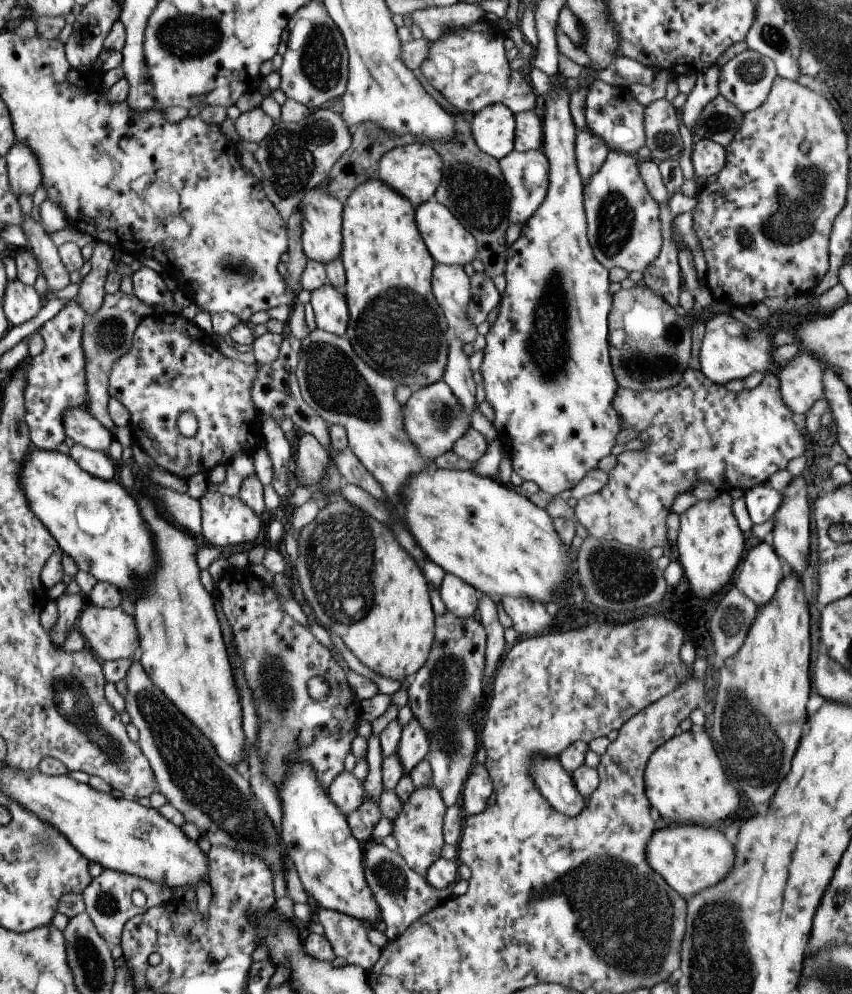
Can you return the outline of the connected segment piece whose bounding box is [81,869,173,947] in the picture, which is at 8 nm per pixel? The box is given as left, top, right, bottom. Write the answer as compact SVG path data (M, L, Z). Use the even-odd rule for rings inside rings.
M103 869L98 876L91 878L89 884L83 889L81 896L84 902L84 911L91 919L95 930L107 942L108 946L112 947L115 944L120 944L124 922L127 922L132 916L145 912L148 908L170 902L172 893L173 891L165 885L158 885L135 875ZM133 892L143 894L145 902L141 906L133 904L133 900L131 900Z

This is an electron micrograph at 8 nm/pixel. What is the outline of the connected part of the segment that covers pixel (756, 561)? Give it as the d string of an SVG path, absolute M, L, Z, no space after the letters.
M762 540L747 552L732 584L760 607L775 594L776 586L785 573L773 546Z

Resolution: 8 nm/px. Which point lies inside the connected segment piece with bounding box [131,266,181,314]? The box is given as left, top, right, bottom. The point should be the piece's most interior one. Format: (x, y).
(148, 286)

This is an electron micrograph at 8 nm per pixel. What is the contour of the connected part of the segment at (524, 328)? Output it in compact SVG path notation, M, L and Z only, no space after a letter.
M559 72L557 75L549 77L552 80L552 91L544 96L544 108L540 118L542 120L542 146L541 152L545 155L548 162L548 184L543 202L535 209L535 212L525 221L521 227L519 236L510 241L505 252L507 256L504 277L506 285L504 291L500 294L498 303L497 319L490 325L489 331L484 335L486 340L483 351L483 360L479 365L479 372L482 376L482 385L484 386L484 400L487 401L494 412L492 425L496 432L496 438L499 439L503 452L510 460L512 471L520 476L524 481L535 483L540 490L551 494L554 498L563 490L571 490L578 484L579 480L585 476L588 470L596 467L600 458L609 455L611 447L615 445L615 434L621 430L620 418L611 406L611 399L615 391L619 388L615 382L614 374L611 370L607 341L607 313L611 308L611 295L609 294L608 269L601 266L595 260L593 251L587 240L586 220L582 203L582 178L579 176L576 160L574 155L574 140L576 129L571 120L568 100L570 92L563 86L557 85L565 80Z

